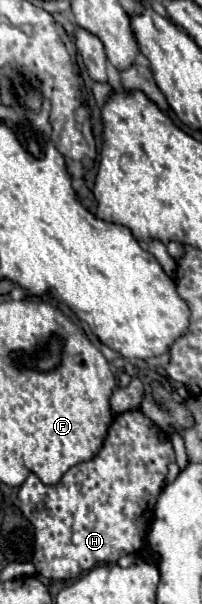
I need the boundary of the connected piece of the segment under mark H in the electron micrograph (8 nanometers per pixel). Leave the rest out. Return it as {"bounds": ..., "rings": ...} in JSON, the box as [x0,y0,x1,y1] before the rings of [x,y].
{"bounds":[18,410,174,580],"rings":[[[140,410],[116,414],[102,450],[94,460],[72,466],[56,486],[44,486],[38,476],[30,474],[18,490],[20,510],[34,526],[34,566],[44,578],[74,580],[98,564],[114,564],[124,554],[138,552],[152,524],[156,500],[166,486],[168,464],[174,462],[174,448],[168,436]]]}

